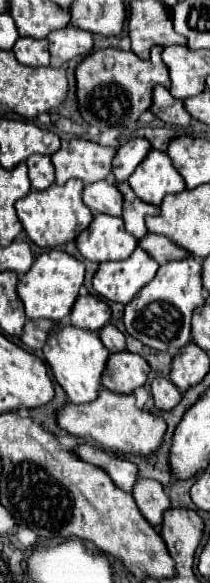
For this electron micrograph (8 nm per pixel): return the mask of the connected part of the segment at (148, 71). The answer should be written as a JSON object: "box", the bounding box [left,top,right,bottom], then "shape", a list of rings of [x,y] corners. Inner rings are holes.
{"box":[75,47,169,127],"shape":[[[161,47],[151,49],[151,59],[143,61],[133,51],[119,49],[97,50],[87,55],[75,69],[77,81],[77,105],[79,113],[91,127],[129,127],[143,111],[151,107],[151,95],[155,85],[169,87],[169,71],[161,61]]]}

